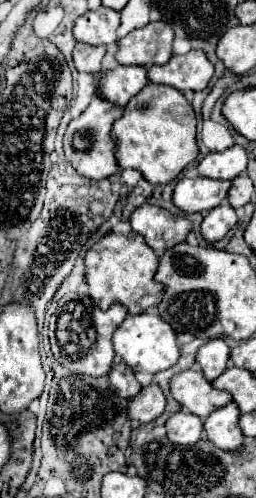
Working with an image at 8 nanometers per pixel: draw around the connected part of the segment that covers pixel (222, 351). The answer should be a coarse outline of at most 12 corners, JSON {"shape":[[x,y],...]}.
{"shape":[[221,338],[199,348],[197,362],[209,382],[227,370],[229,350]]}

